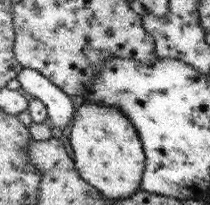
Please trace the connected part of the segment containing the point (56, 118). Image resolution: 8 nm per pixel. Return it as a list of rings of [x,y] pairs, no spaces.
[[[33,69],[21,71],[16,78],[21,83],[21,91],[30,98],[36,97],[45,104],[48,113],[48,123],[59,129],[64,129],[73,117],[73,101],[63,93],[47,76]]]

